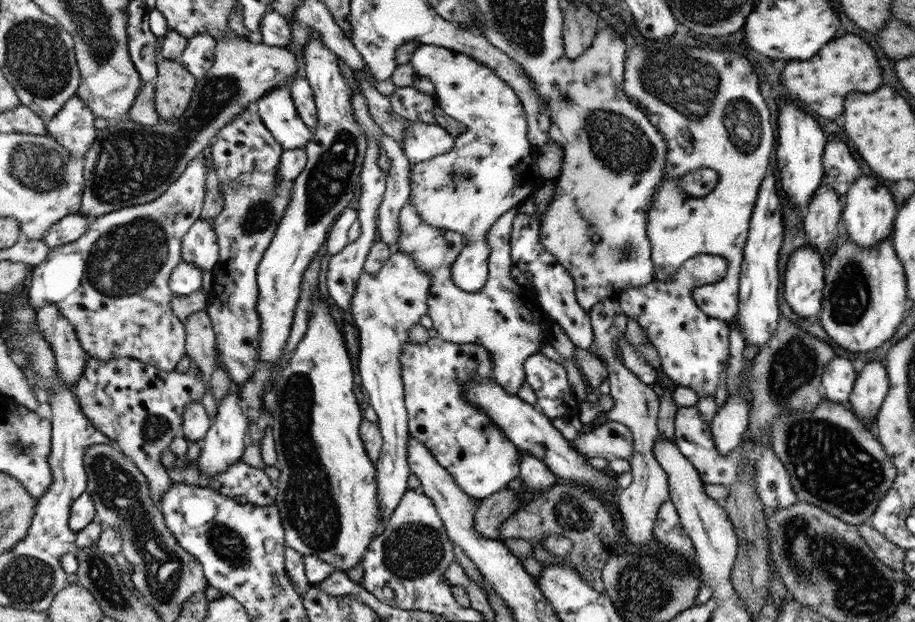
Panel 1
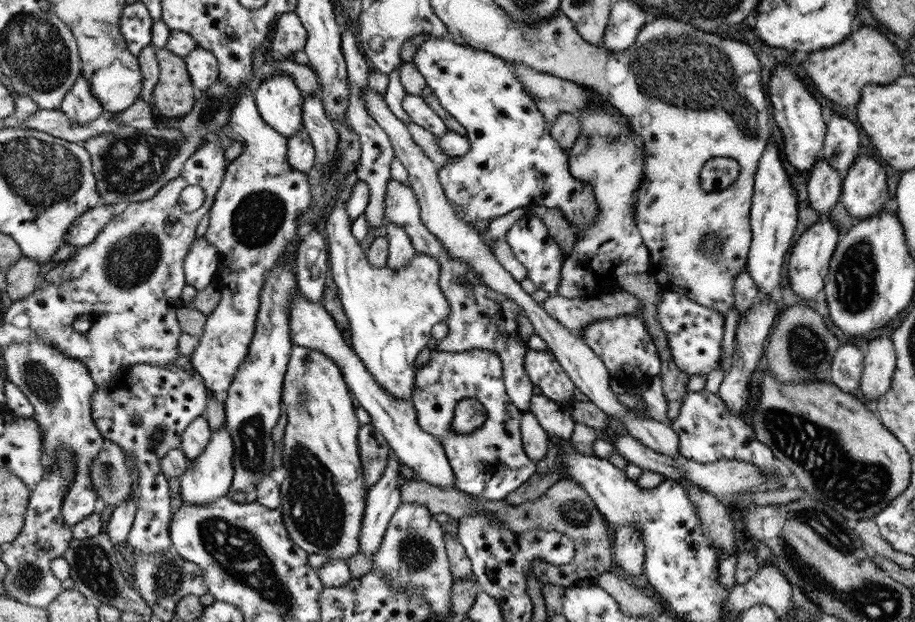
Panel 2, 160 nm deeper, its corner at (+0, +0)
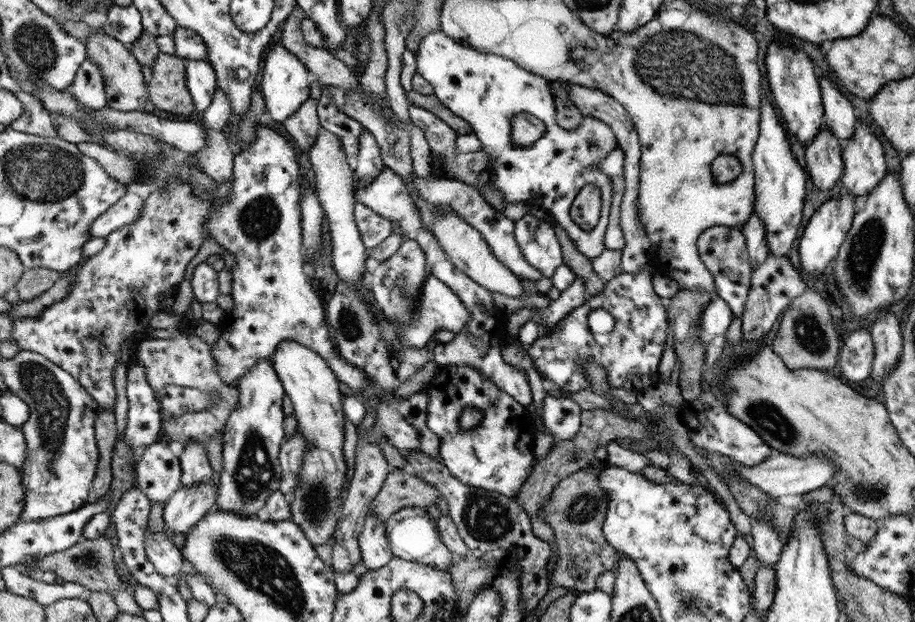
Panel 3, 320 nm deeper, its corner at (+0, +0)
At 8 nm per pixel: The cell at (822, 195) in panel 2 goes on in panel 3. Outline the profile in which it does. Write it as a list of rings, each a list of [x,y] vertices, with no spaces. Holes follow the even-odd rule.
[[[825,125],[816,133],[814,140],[807,144],[805,161],[818,190],[827,193],[841,180],[844,170],[842,145]]]

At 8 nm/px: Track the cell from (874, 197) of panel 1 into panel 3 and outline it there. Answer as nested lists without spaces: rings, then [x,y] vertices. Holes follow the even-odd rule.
[[[858,120],[854,134],[844,142],[841,152],[844,161],[841,181],[851,195],[867,195],[888,173],[884,147],[868,122]]]

